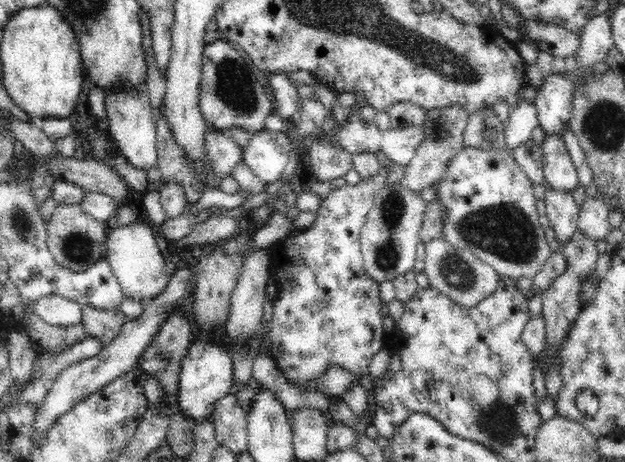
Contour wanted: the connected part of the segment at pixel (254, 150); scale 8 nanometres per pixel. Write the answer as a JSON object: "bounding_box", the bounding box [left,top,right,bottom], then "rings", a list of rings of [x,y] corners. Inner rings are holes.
{"bounding_box":[243,129,291,184],"rings":[[[264,129],[252,134],[243,150],[243,162],[265,184],[282,178],[284,167],[290,159],[291,142],[287,134]]]}

